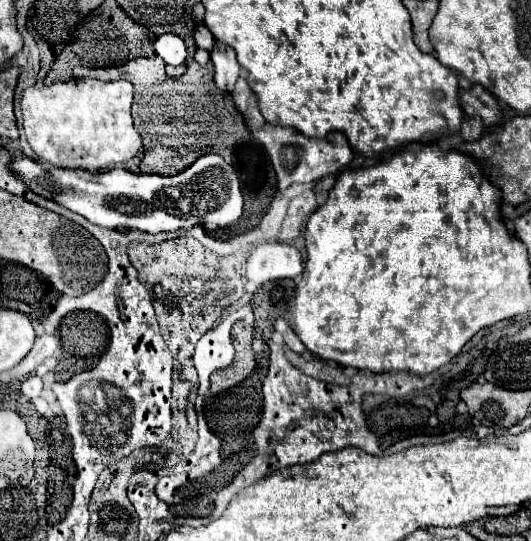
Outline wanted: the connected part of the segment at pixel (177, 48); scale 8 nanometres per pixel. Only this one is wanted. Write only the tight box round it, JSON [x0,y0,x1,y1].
[154,33,186,65]

